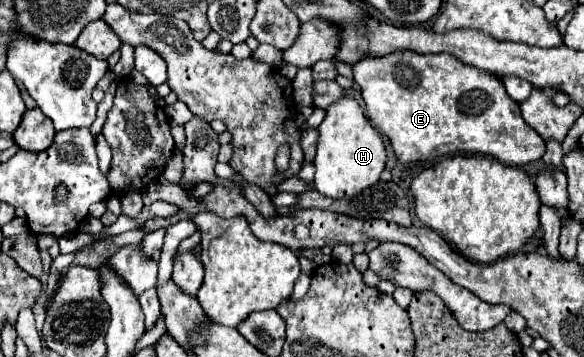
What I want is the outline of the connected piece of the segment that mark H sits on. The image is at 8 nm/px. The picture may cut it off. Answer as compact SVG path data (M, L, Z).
M342 96L326 108L326 118L318 126L316 144L316 176L314 186L320 194L330 198L352 198L364 188L380 180L386 162L386 148L380 132L368 122L356 98Z

